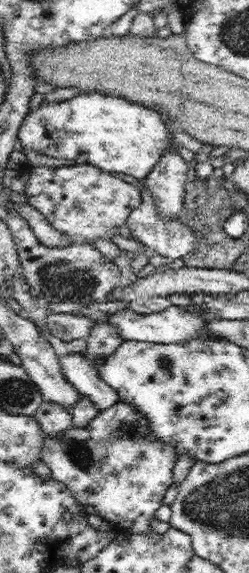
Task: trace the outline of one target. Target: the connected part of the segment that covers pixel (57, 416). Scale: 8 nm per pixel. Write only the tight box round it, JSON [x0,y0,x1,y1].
[33,399,74,434]

